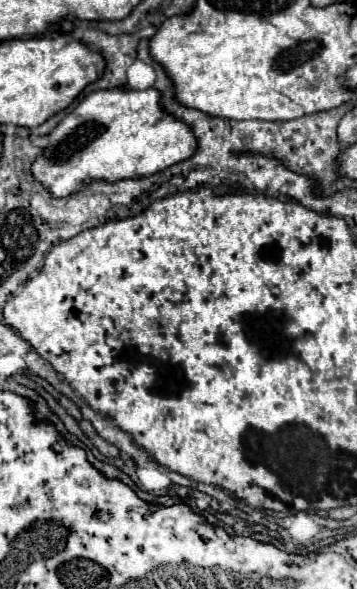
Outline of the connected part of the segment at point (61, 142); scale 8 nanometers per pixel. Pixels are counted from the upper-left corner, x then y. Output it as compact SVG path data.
M108 88L88 94L48 134L46 152L32 164L32 172L54 196L68 196L96 178L114 182L150 176L190 158L196 150L192 128L162 108L162 94L156 88Z

